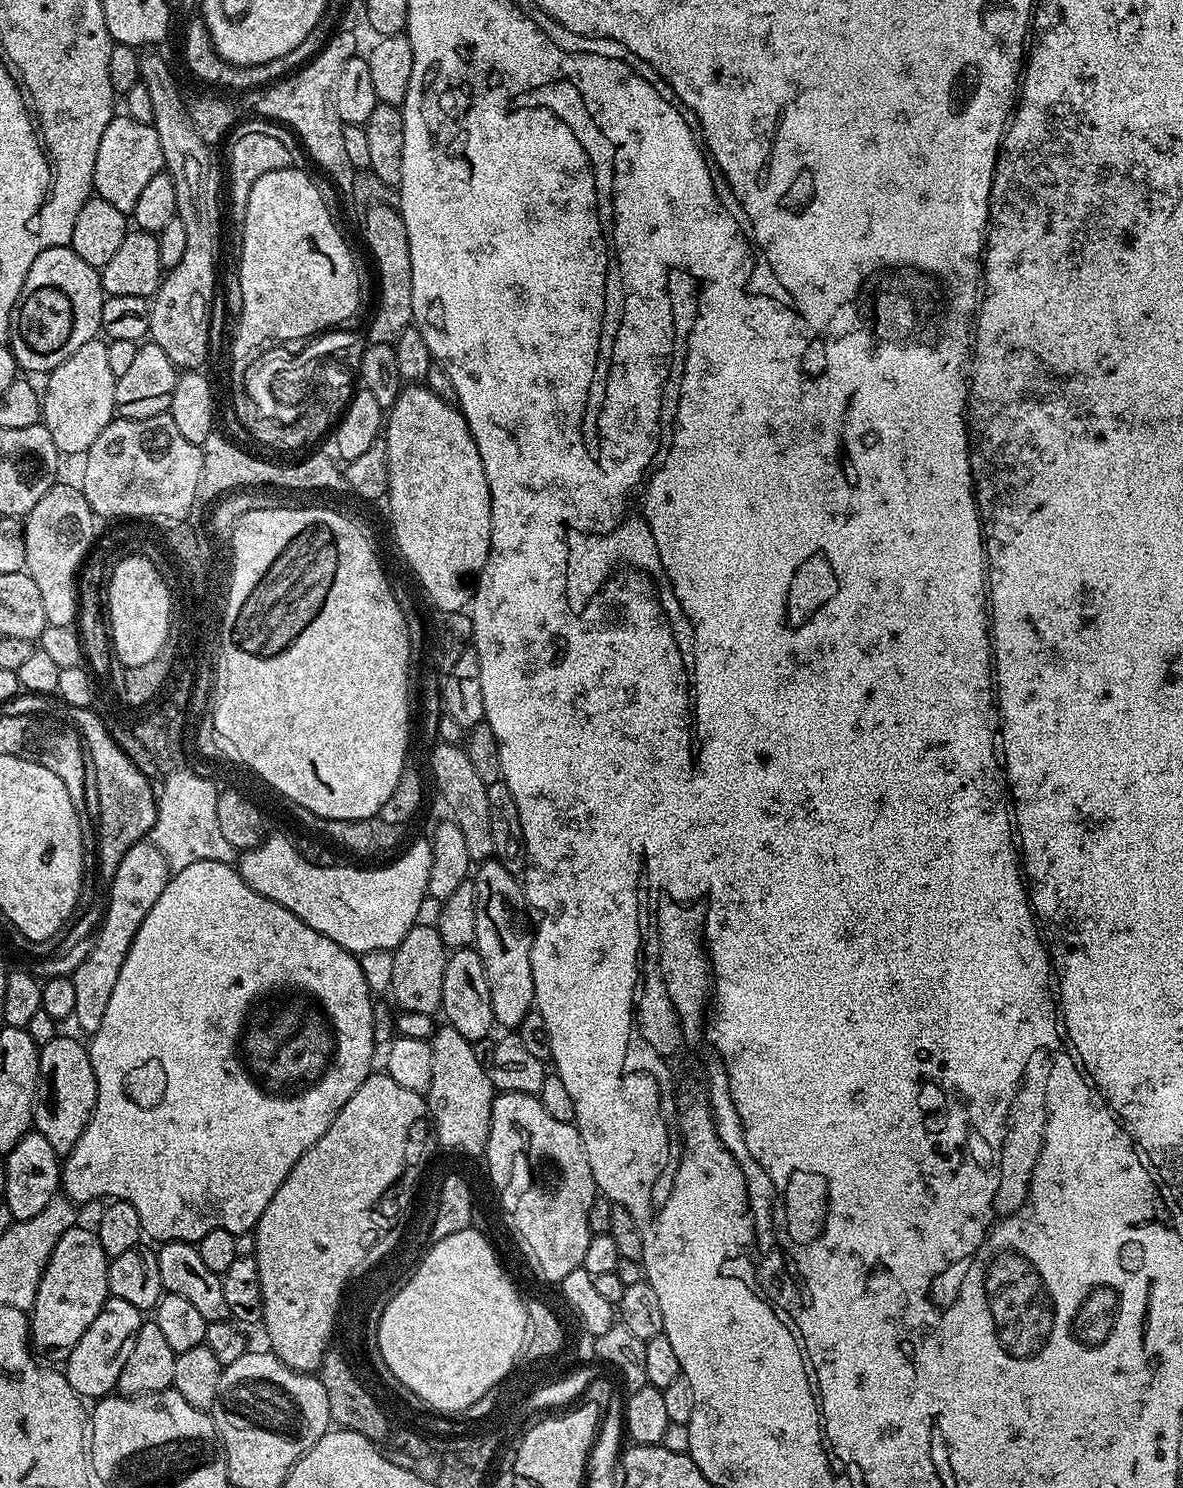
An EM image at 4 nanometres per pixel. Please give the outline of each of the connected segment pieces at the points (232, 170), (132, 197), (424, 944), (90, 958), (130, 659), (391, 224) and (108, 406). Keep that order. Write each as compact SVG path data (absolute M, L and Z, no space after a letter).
M255 118L245 124L237 123L231 129L228 144L228 168L226 164L226 212L243 221L246 214L246 202L250 202L250 190L254 190L254 182L262 178L262 174L270 174L270 170L286 170L297 167L302 160L302 145L285 125L279 122Z
M127 114L113 115L111 122L102 130L102 138L98 142L98 158L94 162L94 185L95 195L102 197L110 206L118 206L125 214L130 214L142 195L142 189L164 168L164 159L162 158L162 146L158 142L158 134L155 127L151 124L138 122Z
M417 923L415 928L411 928L392 952L394 982L390 996L397 1005L401 1004L399 1007L405 1012L436 1014L441 1011L442 978L446 974L450 949L442 942L440 931L431 923L424 923Z
M150 842L130 846L118 870L110 877L112 889L108 892L108 909L103 909L102 923L91 941L92 949L70 972L74 982L74 1024L85 1034L96 1032L98 1026L102 1026L102 1014L106 1014L110 994L114 994L114 982L118 982L118 974L122 974L122 962L126 962L126 954L130 954L130 946L146 914L154 910L154 902L158 902L162 890L166 890L169 879L170 869L166 858L162 858L162 850Z
M127 560L120 568L115 568L106 580L106 617L111 633L111 647L117 661L124 663L125 669L140 667L148 656L153 656L156 648L162 647L164 628L168 628L168 592L164 592L164 584L160 584L160 576L148 568L143 560Z
M371 170L356 172L354 186L350 193L352 208L356 211L356 220L360 223L360 232L364 235L364 244L376 263L376 276L380 279L380 305L372 316L372 325L366 329L366 336L374 344L395 345L402 330L413 327L412 299L414 282L410 266L410 242L406 234L406 222L402 218L400 197L397 189L390 187Z
M97 338L86 342L66 358L55 370L47 373L48 385L42 388L42 422L54 438L54 446L61 454L68 452L87 453L90 446L106 430L106 426L116 416L116 378L110 370L108 344Z

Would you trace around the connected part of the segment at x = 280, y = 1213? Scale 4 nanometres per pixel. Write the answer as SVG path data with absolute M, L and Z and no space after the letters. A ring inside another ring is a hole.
M373 1071L372 1075L366 1078L366 1082L362 1082L362 1086L358 1086L358 1090L354 1090L354 1094L350 1094L346 1106L342 1106L342 1110L338 1110L334 1122L330 1122L330 1130L326 1130L326 1134L322 1134L322 1138L318 1138L318 1142L314 1142L314 1146L310 1146L310 1150L306 1150L306 1154L302 1154L302 1158L298 1158L298 1162L294 1162L290 1174L286 1174L286 1182L282 1182L282 1186L278 1186L278 1194L274 1194L274 1198L270 1198L270 1206L266 1206L266 1210L262 1210L262 1218L258 1218L254 1229L256 1233L255 1258L264 1299L262 1329L264 1328L269 1342L272 1343L269 1344L271 1351L275 1352L276 1357L282 1363L290 1366L296 1372L298 1372L298 1366L294 1366L294 1362L298 1362L298 1358L300 1358L300 1346L306 1346L306 1336L312 1334L312 1330L320 1330L320 1334L322 1334L322 1328L329 1328L333 1333L337 1331L336 1318L341 1315L342 1310L336 1307L336 1299L339 1296L341 1284L347 1280L348 1272L351 1272L352 1268L360 1262L366 1246L372 1240L370 1208L372 1208L374 1200L378 1198L380 1192L384 1192L384 1188L390 1182L394 1182L402 1174L404 1168L406 1168L406 1174L416 1173L418 1162L426 1158L424 1147L427 1146L428 1140L430 1144L430 1113L427 1099L414 1090L406 1090L406 1086L398 1086L398 1082L394 1082L394 1078L390 1078L387 1071Z

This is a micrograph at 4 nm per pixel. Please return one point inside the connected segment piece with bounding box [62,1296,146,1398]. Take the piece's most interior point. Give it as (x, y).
(95, 1361)

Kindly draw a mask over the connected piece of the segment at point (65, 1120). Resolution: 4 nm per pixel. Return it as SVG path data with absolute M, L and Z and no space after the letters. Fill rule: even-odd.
M58 1034L50 1042L39 1045L39 1050L40 1077L36 1083L36 1102L32 1109L32 1123L35 1131L40 1132L42 1138L50 1142L50 1146L54 1146L56 1155L63 1158L70 1150L74 1150L78 1138L82 1138L82 1130L86 1130L94 1114L94 1106L98 1098L98 1082L94 1078L94 1066L88 1056L88 1048L80 1045L74 1037Z

